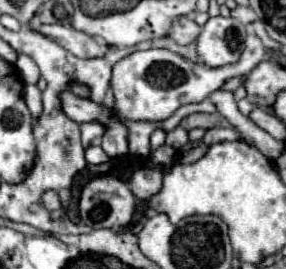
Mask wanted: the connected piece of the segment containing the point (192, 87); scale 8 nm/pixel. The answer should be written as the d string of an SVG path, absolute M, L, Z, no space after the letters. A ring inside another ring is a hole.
M248 34L246 48L236 64L228 64L224 68L208 68L204 64L196 64L180 54L174 54L170 50L144 50L134 52L120 60L112 68L112 80L110 88L114 92L116 110L126 120L150 120L160 122L172 116L180 106L202 102L208 98L214 90L218 90L228 78L244 76L248 74L258 62L262 62L266 50L262 40L256 34Z

